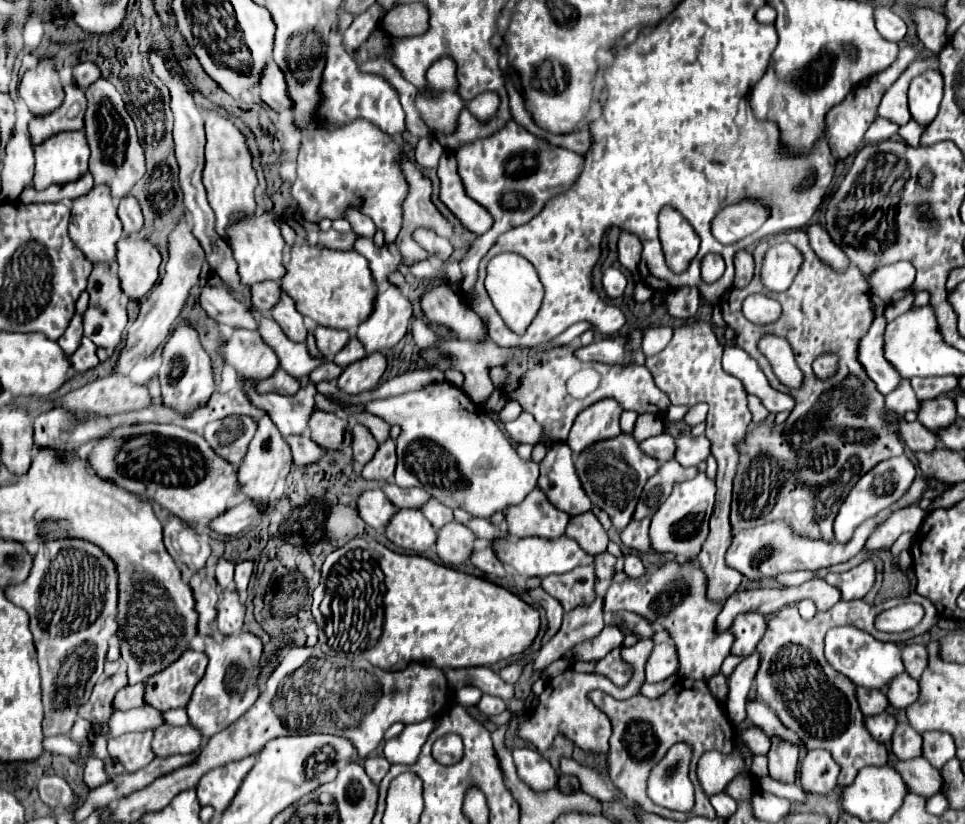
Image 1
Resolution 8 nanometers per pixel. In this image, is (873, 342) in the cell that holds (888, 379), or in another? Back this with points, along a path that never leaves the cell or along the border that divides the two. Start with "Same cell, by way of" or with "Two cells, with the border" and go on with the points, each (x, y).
Same cell, by way of (886, 371)

